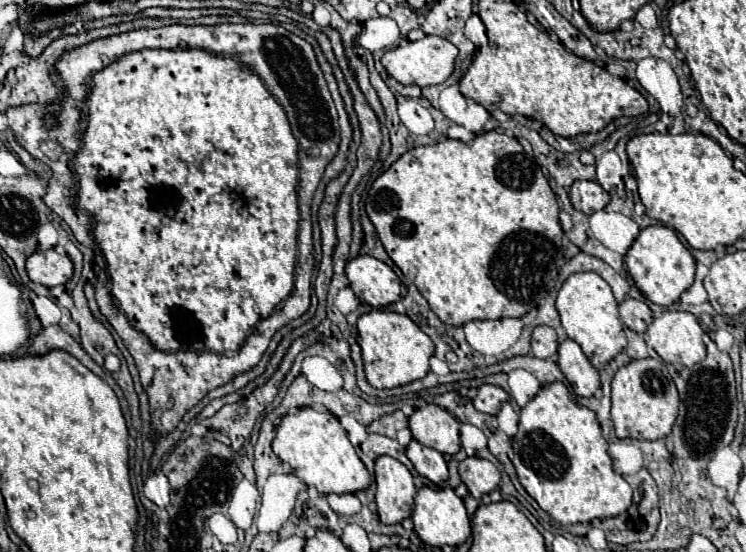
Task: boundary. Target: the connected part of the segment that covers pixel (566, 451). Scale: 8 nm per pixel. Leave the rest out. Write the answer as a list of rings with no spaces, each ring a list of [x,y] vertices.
[[[563,383],[541,387],[541,391],[521,409],[519,415],[519,431],[513,437],[513,443],[519,449],[521,463],[515,463],[515,469],[521,485],[543,511],[547,511],[561,525],[573,525],[589,523],[593,519],[617,517],[625,513],[625,509],[629,509],[633,491],[629,489],[629,483],[611,467],[611,457],[607,455],[607,439],[601,433],[595,413],[583,405],[577,405]]]

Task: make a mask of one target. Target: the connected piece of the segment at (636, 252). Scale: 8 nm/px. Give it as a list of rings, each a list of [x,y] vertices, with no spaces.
[[[651,225],[639,233],[633,247],[625,257],[629,275],[633,277],[637,289],[657,305],[673,305],[679,295],[687,291],[695,281],[695,259],[689,249],[679,241],[677,233],[665,225]]]

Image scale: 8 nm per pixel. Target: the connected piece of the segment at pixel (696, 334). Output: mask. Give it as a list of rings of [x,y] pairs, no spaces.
[[[665,311],[647,327],[645,341],[665,363],[691,367],[705,359],[703,329],[697,317],[685,311]]]

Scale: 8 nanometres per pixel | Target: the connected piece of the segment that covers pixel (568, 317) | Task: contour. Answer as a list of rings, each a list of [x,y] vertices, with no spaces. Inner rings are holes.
[[[597,273],[571,275],[557,295],[557,311],[561,315],[563,329],[573,341],[581,345],[591,365],[597,367],[601,363],[609,363],[611,359],[615,359],[617,353],[625,349],[627,339],[623,331],[623,321],[617,311],[617,301],[611,293],[611,287]]]

